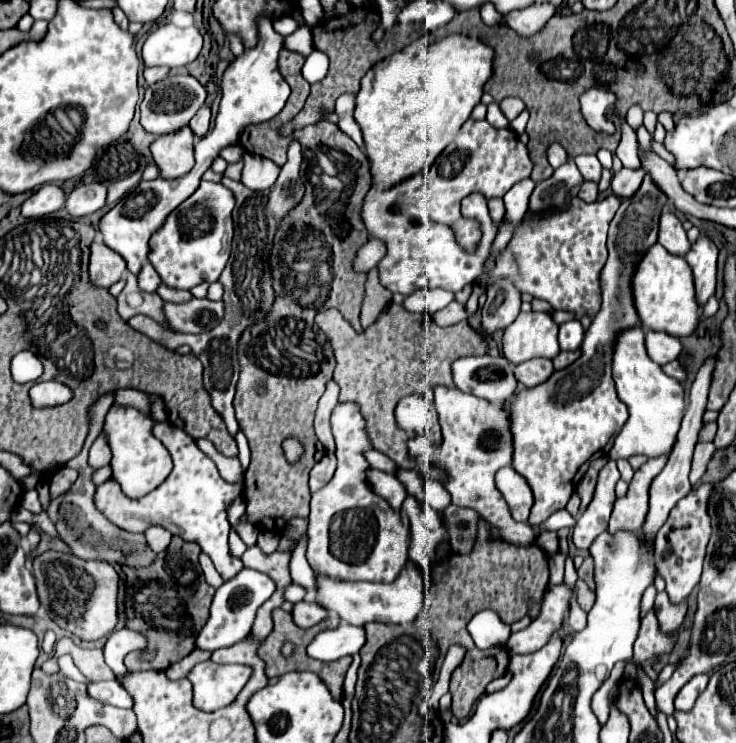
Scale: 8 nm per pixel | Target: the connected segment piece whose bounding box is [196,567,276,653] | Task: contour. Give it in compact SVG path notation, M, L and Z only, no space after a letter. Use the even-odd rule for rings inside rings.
M248 567L238 571L236 579L224 581L224 585L216 589L216 595L214 595L214 601L212 601L212 615L210 615L206 627L202 627L202 631L198 635L196 649L212 653L216 649L230 647L230 645L242 641L251 632L254 615L256 615L258 607L266 599L270 599L274 589L276 589L276 585L268 575L254 571L254 569L248 569Z

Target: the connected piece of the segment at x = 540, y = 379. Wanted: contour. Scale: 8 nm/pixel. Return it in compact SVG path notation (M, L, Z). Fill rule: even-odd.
M530 359L516 365L514 369L516 379L526 387L536 387L538 383L544 383L546 379L550 379L552 373L554 373L554 367L550 359Z

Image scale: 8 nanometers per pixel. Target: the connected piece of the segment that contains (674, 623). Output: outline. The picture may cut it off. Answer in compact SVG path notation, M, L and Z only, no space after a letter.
M666 591L662 593L662 597L656 597L656 603L654 603L654 609L656 609L656 615L658 615L658 621L660 621L660 627L662 631L674 631L676 627L680 627L680 623L684 621L684 615L686 615L686 601L682 603L676 603L672 605Z

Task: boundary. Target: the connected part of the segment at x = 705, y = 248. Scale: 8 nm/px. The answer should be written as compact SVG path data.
M700 235L692 249L686 255L686 261L692 267L694 283L696 283L696 297L700 305L706 305L708 297L716 291L716 261L718 261L718 247L712 243L710 237Z

